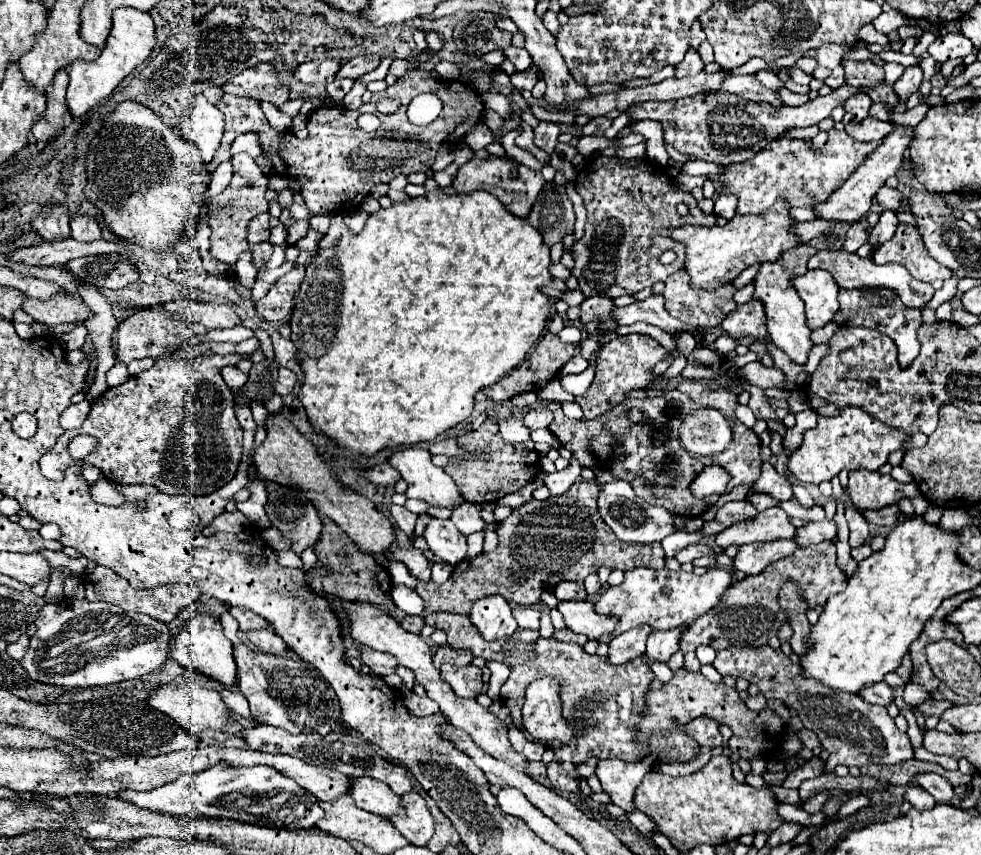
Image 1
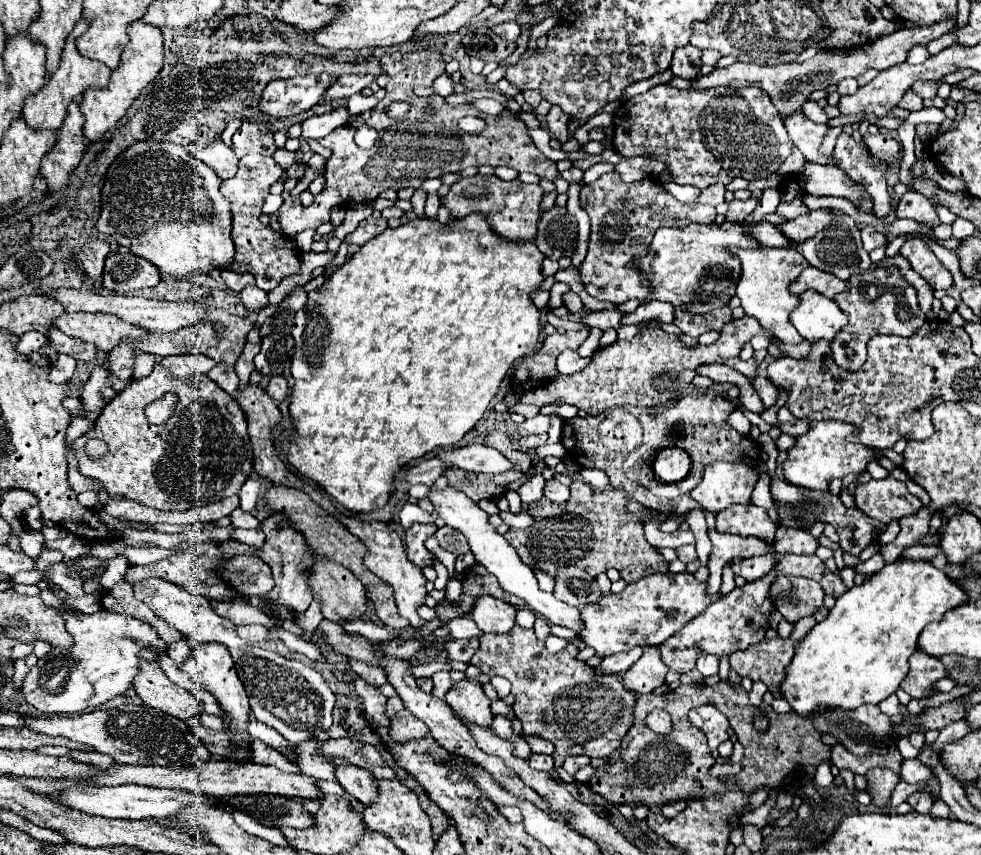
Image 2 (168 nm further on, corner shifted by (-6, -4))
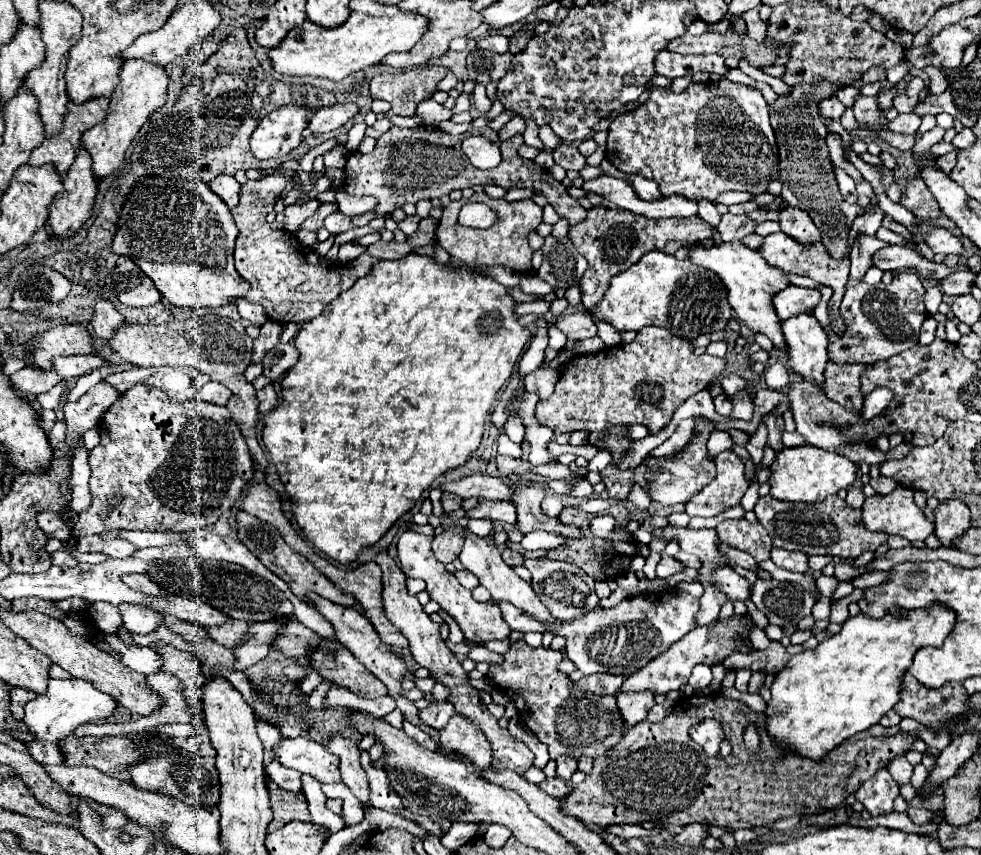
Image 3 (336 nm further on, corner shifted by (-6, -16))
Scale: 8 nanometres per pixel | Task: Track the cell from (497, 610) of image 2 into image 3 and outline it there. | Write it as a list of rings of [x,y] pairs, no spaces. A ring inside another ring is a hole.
[[[406,530],[400,538],[398,538],[398,558],[400,558],[400,566],[402,572],[408,578],[420,578],[426,582],[426,590],[430,592],[430,598],[434,602],[438,602],[442,606],[442,610],[446,610],[460,626],[460,630],[464,632],[466,640],[472,642],[486,642],[486,640],[504,640],[510,636],[512,628],[504,622],[502,612],[498,606],[494,604],[482,604],[476,602],[470,594],[470,590],[462,588],[456,580],[454,574],[450,574],[442,562],[438,562],[432,554],[432,536],[424,536],[412,530]]]

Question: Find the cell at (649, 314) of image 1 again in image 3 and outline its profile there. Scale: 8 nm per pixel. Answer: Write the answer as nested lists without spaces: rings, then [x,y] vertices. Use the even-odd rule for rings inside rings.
[[[588,312],[560,316],[556,320],[556,326],[572,340],[584,340],[584,338],[596,336],[596,332],[598,332],[598,328],[596,328],[592,316],[588,316]]]

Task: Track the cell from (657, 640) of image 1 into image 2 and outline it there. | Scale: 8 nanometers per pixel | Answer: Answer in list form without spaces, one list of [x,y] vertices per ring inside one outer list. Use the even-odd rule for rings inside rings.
[[[644,648],[642,658],[622,674],[624,688],[642,696],[654,692],[658,686],[664,684],[668,668],[664,668],[664,662],[660,660],[658,648]]]

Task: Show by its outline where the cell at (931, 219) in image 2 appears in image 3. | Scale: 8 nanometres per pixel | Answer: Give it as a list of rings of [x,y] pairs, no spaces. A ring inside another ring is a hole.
[[[934,226],[926,236],[924,236],[924,242],[932,248],[934,254],[942,252],[942,254],[950,254],[950,252],[956,252],[956,254],[962,254],[962,244],[960,240],[946,228],[942,226]]]

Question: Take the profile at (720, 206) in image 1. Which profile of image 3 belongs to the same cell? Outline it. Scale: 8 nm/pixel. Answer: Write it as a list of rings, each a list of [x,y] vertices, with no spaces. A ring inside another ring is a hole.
[[[726,212],[722,216],[722,222],[718,224],[718,230],[722,234],[724,242],[732,242],[732,240],[744,240],[746,236],[754,234],[758,222],[754,222],[750,216],[742,214],[742,216],[734,216],[730,212]]]

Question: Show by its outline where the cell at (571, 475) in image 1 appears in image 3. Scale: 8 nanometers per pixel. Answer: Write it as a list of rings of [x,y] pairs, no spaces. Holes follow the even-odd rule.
[[[548,494],[544,500],[542,500],[542,512],[546,514],[546,516],[550,516],[550,518],[556,518],[560,512],[562,512],[562,502],[560,502],[560,498],[558,496],[554,496],[554,494]]]

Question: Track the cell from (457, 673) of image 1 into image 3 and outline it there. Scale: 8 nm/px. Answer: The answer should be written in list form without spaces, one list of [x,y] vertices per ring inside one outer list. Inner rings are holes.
[[[452,716],[444,730],[440,730],[440,744],[452,752],[470,758],[480,770],[488,768],[492,758],[492,746],[476,724],[464,720],[464,716]]]

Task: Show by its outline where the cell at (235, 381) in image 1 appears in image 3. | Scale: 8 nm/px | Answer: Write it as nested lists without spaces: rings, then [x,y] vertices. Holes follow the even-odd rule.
[[[208,382],[206,386],[202,386],[202,390],[198,392],[196,398],[204,400],[204,402],[218,404],[218,406],[226,406],[226,402],[232,398],[232,392],[218,382]]]

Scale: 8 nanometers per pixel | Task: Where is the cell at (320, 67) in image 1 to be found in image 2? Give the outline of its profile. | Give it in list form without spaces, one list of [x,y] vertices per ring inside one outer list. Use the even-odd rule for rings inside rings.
[[[310,74],[310,76],[296,76],[292,80],[272,80],[260,98],[260,112],[272,118],[290,118],[300,112],[310,110],[322,100],[330,84],[330,76],[324,74]]]

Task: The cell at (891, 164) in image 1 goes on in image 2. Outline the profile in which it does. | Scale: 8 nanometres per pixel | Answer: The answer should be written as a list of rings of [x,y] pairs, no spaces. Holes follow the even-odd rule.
[[[820,208],[820,210],[812,210],[804,216],[798,216],[794,220],[786,220],[776,226],[796,248],[796,246],[804,244],[806,240],[814,238],[830,220],[832,220],[832,212],[826,208]]]

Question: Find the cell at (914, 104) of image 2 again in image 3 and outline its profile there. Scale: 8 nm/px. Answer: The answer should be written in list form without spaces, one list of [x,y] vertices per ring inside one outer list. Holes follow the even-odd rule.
[[[910,112],[910,114],[898,114],[890,124],[888,124],[888,128],[892,130],[892,132],[900,132],[900,134],[914,134],[916,130],[918,130],[918,126],[920,126],[920,116],[916,116],[914,112]]]

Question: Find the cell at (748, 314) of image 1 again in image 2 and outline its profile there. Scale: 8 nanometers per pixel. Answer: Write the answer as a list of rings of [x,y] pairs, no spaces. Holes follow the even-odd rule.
[[[744,316],[740,320],[732,320],[730,324],[726,324],[720,332],[720,338],[714,344],[684,346],[684,342],[680,342],[678,336],[666,334],[660,328],[660,322],[652,320],[648,326],[642,326],[632,340],[618,340],[610,346],[598,348],[590,356],[590,362],[584,370],[570,376],[562,376],[562,374],[554,376],[552,382],[546,384],[546,392],[544,388],[534,388],[532,392],[526,392],[522,396],[522,402],[534,404],[534,406],[562,402],[562,404],[576,406],[590,416],[596,416],[610,406],[622,406],[622,404],[642,406],[642,408],[664,404],[668,400],[684,396],[686,392],[684,388],[688,388],[688,384],[692,382],[700,366],[724,364],[724,360],[738,356],[740,348],[746,342],[750,342],[750,338],[756,334],[764,334],[768,338],[772,336],[760,326],[758,320]]]

